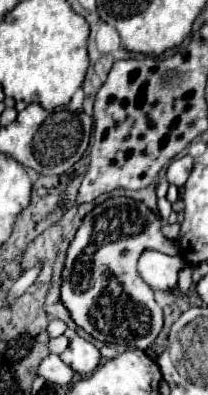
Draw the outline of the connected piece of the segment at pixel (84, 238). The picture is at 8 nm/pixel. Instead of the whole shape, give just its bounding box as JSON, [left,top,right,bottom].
[60,196,178,350]

